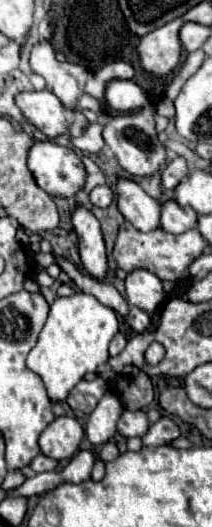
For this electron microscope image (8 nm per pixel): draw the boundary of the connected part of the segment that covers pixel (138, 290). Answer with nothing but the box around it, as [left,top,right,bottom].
[126,270,164,314]

